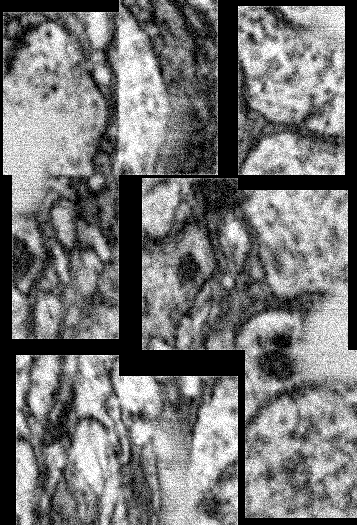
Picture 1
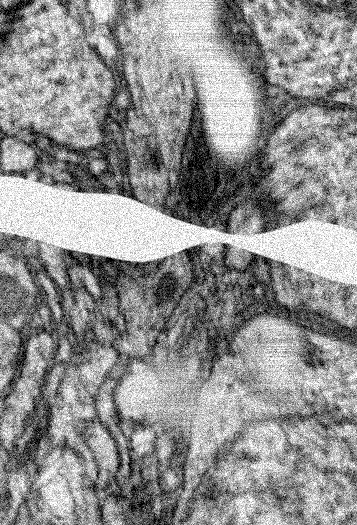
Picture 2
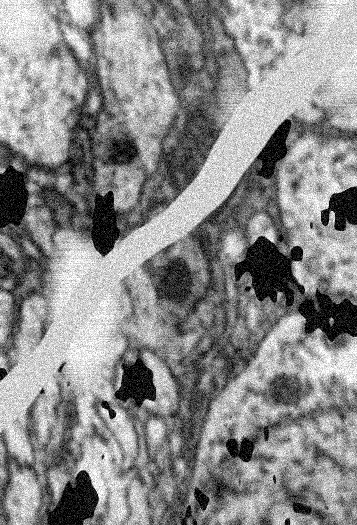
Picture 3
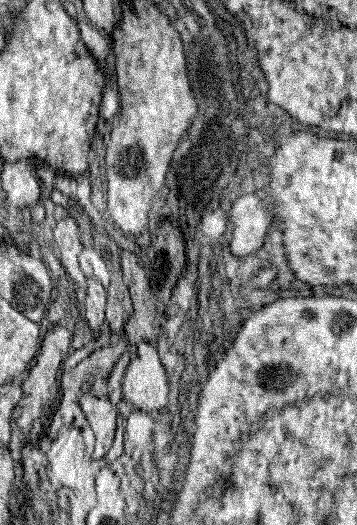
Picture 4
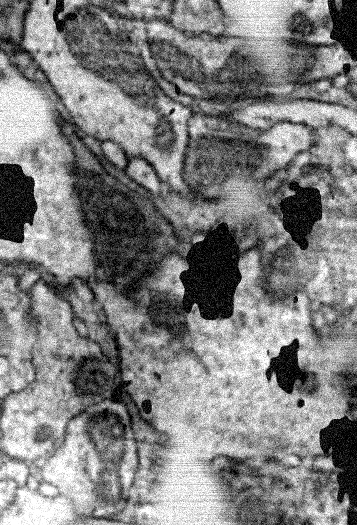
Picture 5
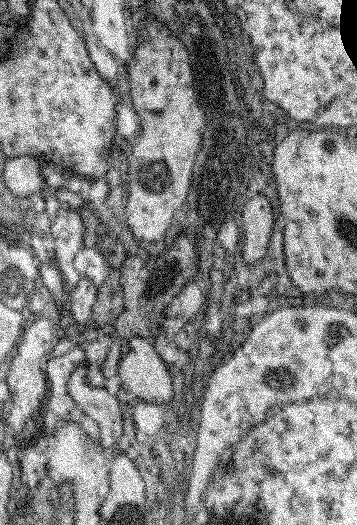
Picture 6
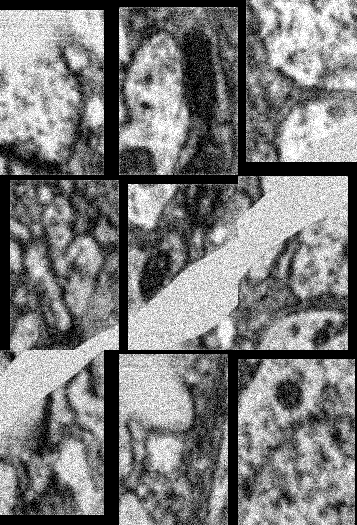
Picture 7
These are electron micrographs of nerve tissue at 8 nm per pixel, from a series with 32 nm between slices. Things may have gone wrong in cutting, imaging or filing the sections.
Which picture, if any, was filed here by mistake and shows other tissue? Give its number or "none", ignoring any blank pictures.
5

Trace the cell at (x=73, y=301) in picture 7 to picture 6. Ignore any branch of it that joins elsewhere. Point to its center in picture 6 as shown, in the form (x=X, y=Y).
(x=84, y=297)

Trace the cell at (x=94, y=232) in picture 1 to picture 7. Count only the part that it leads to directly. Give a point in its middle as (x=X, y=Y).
(x=86, y=255)

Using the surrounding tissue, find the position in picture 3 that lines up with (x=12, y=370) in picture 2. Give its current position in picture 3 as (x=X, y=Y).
(x=9, y=326)

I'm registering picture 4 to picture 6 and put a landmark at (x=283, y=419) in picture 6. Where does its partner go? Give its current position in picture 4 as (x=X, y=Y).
(x=282, y=425)

